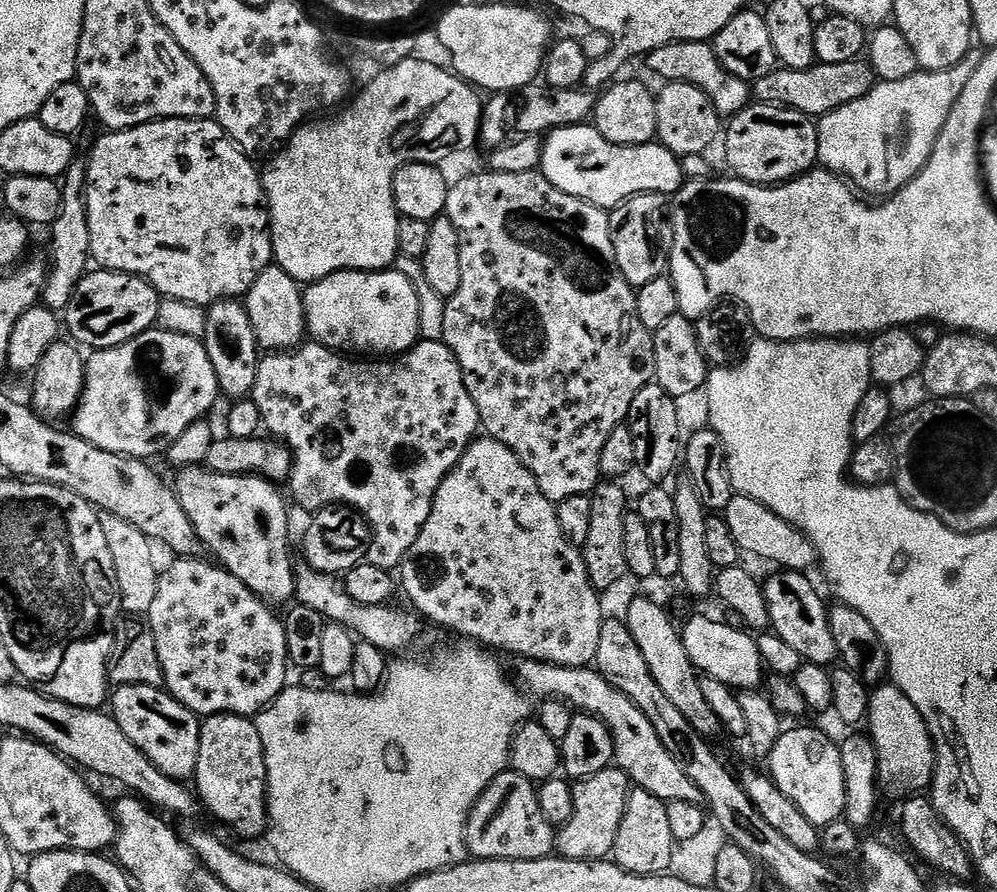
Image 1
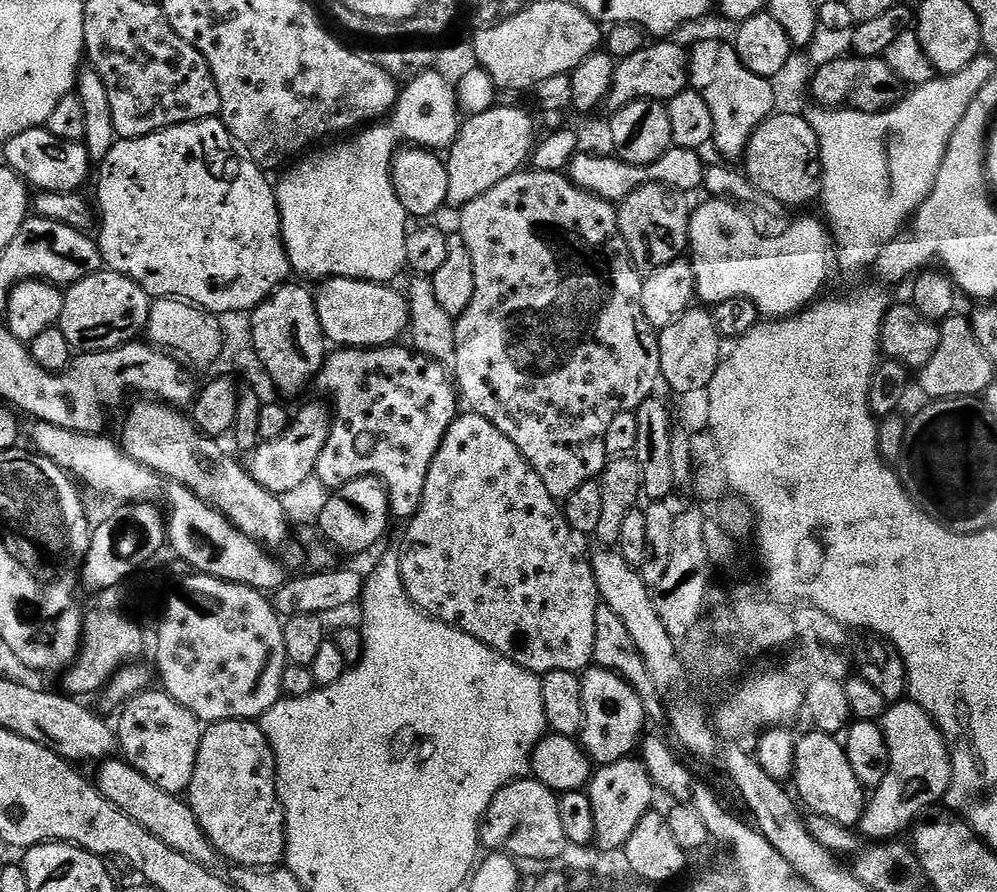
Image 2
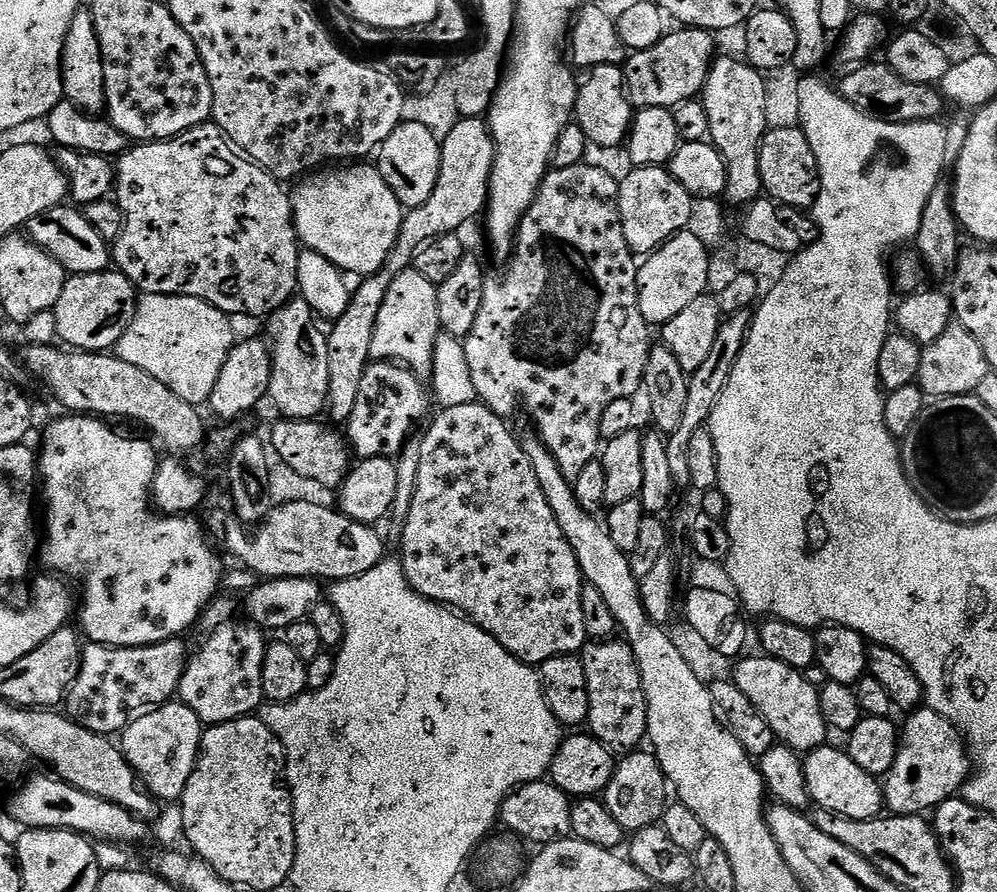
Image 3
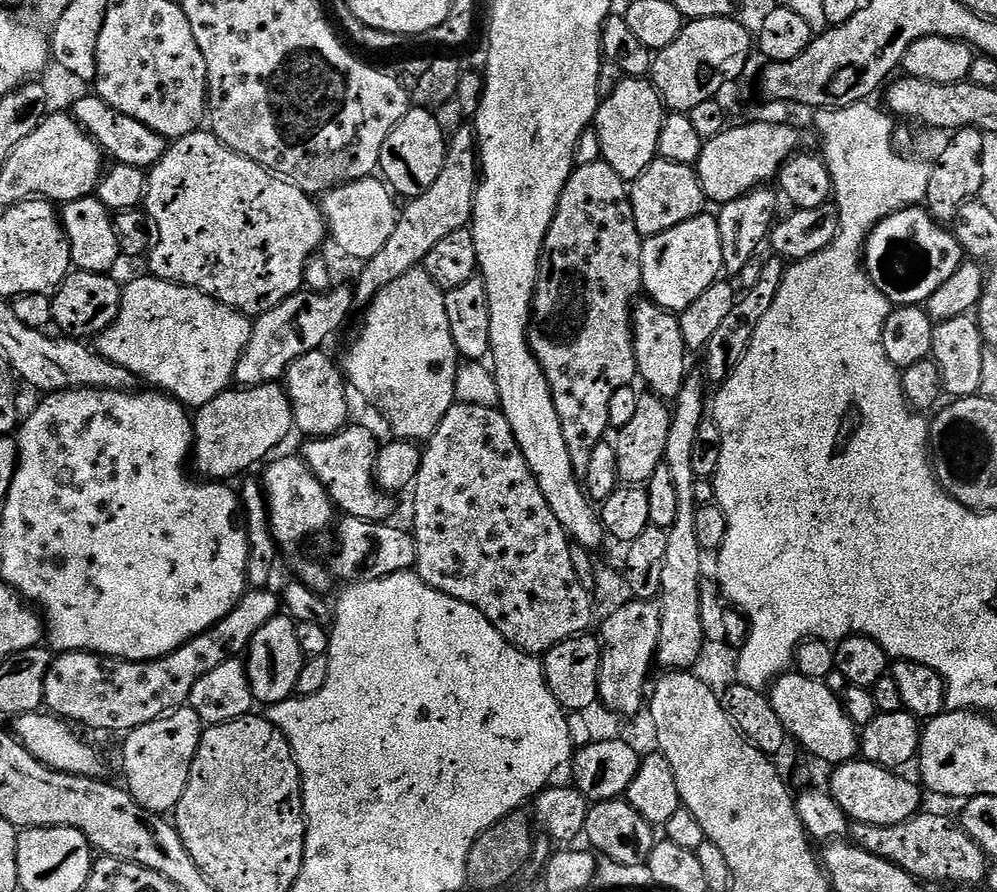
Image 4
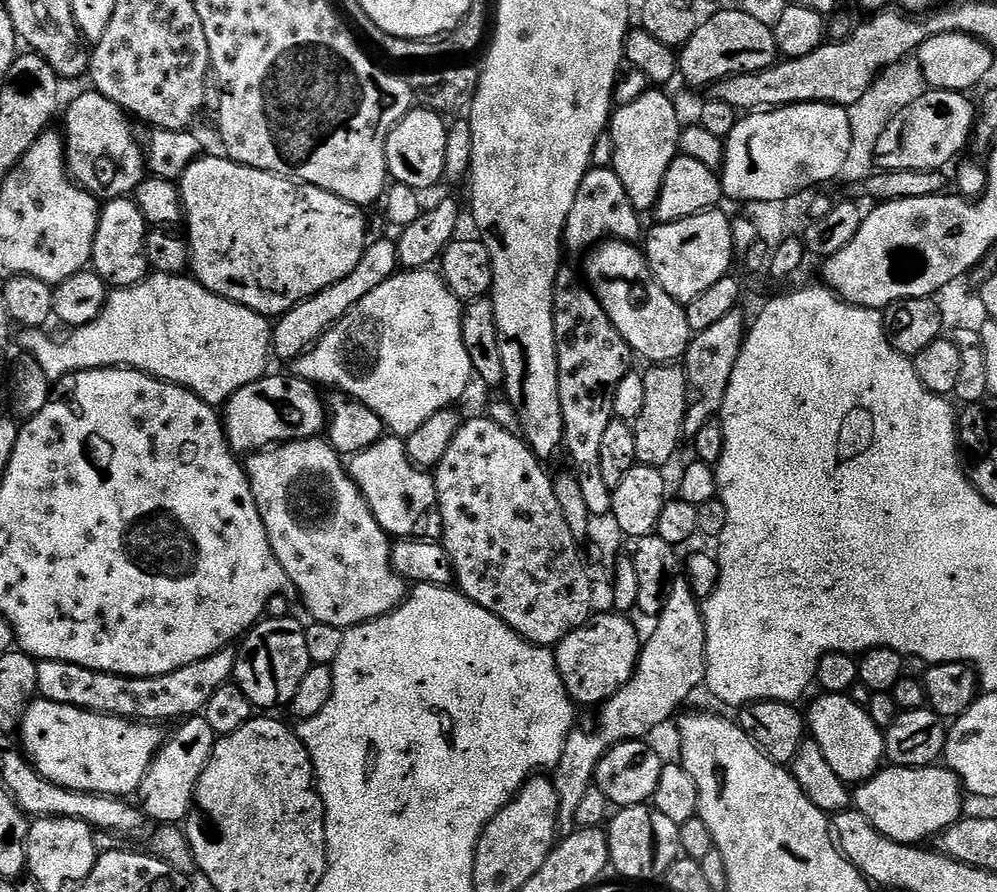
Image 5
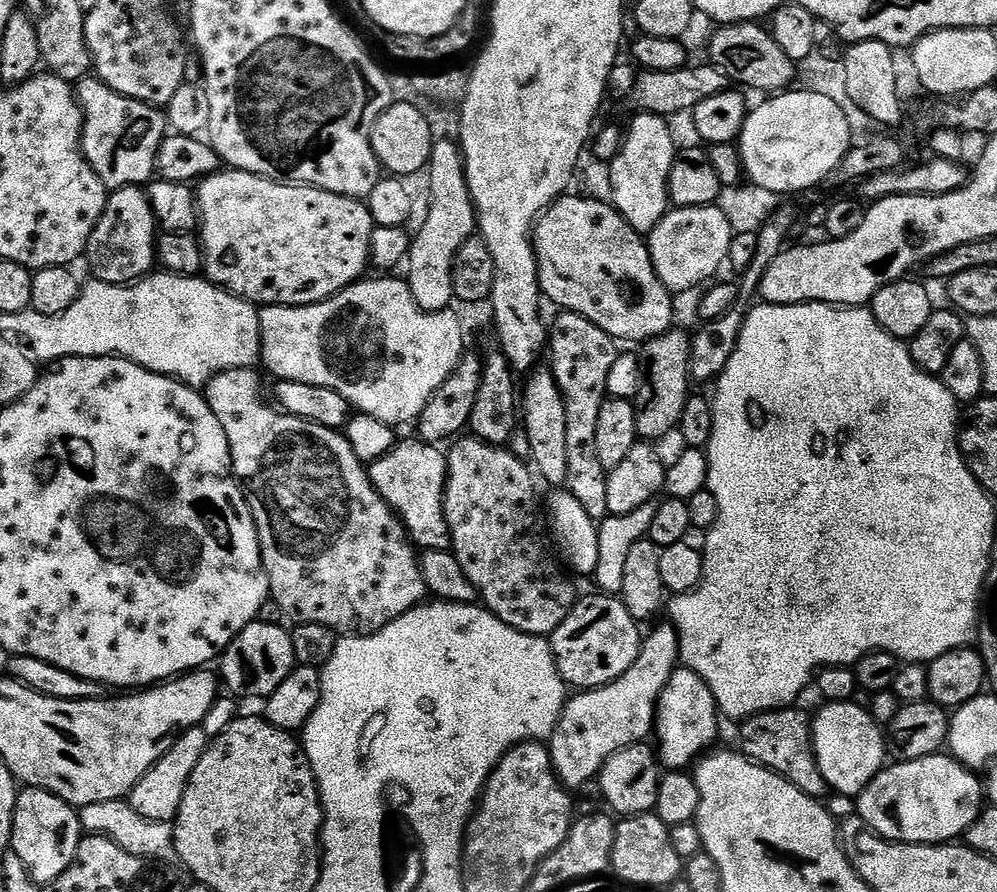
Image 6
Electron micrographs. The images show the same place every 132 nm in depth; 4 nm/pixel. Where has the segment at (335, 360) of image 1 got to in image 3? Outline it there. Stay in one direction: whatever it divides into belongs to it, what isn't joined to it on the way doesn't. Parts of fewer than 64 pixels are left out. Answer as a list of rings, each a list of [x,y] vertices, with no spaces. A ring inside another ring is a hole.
[[[391,360],[369,363],[366,374],[362,374],[362,386],[358,389],[358,402],[354,402],[354,414],[350,414],[346,425],[346,439],[351,451],[360,460],[366,458],[399,457],[404,445],[413,439],[420,419],[428,412],[430,392],[424,389],[425,381],[411,368]]]

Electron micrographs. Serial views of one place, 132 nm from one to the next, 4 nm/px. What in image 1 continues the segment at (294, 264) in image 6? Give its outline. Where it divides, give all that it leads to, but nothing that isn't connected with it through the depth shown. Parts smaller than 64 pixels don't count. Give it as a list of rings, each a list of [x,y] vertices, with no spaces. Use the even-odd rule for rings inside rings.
[[[212,118],[206,120],[155,120],[149,124],[143,124],[142,126],[131,128],[125,132],[108,132],[104,134],[104,137],[102,137],[93,148],[92,157],[86,160],[86,167],[88,169],[88,221],[90,222],[90,246],[92,247],[91,259],[95,261],[95,263],[97,260],[97,262],[100,263],[97,265],[99,265],[101,269],[109,272],[125,272],[127,276],[140,276],[148,281],[148,283],[160,293],[161,297],[170,300],[181,300],[182,302],[190,302],[191,304],[211,306],[217,301],[247,297],[248,292],[251,291],[256,280],[260,279],[262,273],[270,267],[274,260],[272,254],[272,229],[268,215],[268,202],[264,195],[264,181],[258,168],[256,172],[255,166],[248,160],[251,159],[236,147],[235,142],[228,137],[228,132]]]

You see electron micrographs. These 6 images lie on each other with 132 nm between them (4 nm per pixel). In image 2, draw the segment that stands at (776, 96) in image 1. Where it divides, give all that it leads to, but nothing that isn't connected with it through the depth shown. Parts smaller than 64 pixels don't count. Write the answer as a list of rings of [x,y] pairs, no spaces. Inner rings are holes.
[[[847,54],[841,60],[828,60],[820,69],[813,71],[810,76],[810,96],[819,107],[834,108],[837,110],[851,110],[854,112],[884,112],[887,108],[893,108],[900,103],[906,95],[906,85],[894,70],[890,70],[888,61],[876,57],[862,57],[855,54]]]

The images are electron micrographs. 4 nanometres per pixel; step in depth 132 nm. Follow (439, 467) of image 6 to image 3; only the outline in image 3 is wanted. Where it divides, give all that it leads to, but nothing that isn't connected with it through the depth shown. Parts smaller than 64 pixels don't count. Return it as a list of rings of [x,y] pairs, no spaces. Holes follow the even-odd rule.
[[[280,418],[277,421],[277,424],[272,428],[270,446],[276,449],[283,462],[291,469],[296,470],[303,478],[312,478],[333,490],[339,489],[348,477],[350,465],[354,460],[345,433],[327,423],[325,423],[326,425],[320,424],[319,419],[290,420]]]

